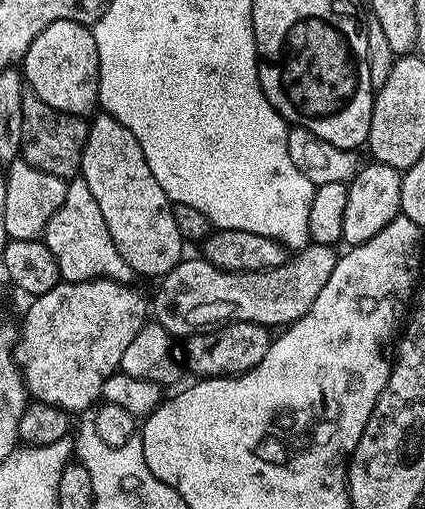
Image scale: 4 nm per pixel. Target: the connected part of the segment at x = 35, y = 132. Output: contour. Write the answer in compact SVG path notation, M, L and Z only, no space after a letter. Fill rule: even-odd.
M34 92L23 94L23 138L21 139L20 159L62 178L73 178L80 173L83 146L87 142L89 124L82 117L47 106Z

